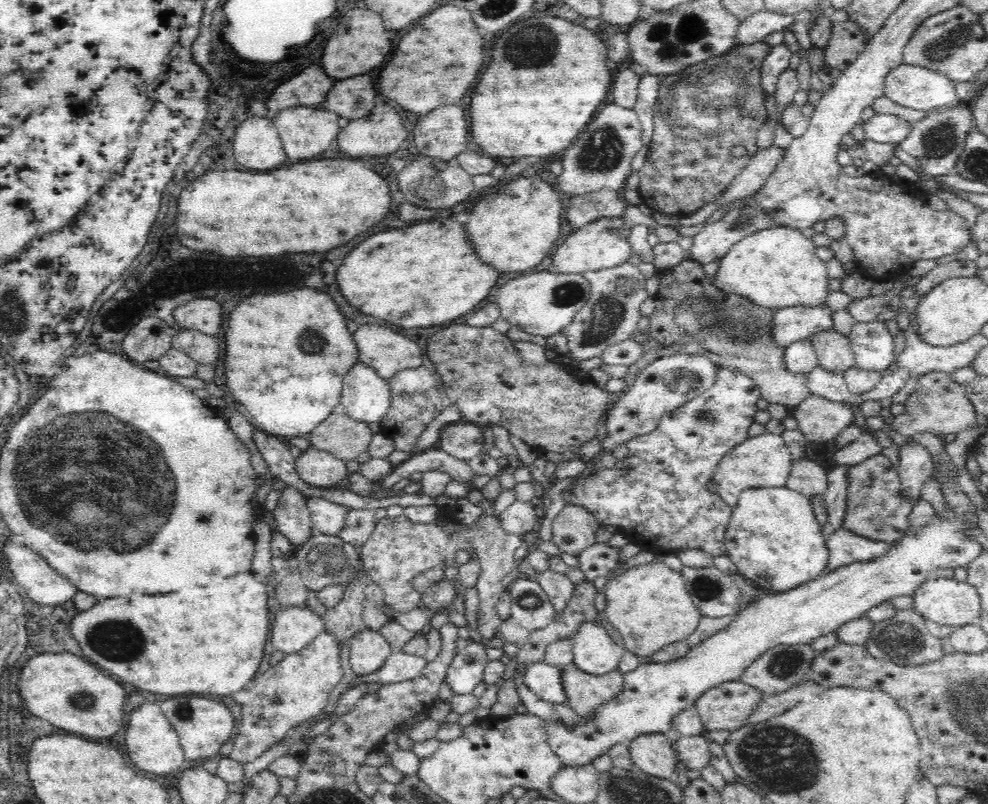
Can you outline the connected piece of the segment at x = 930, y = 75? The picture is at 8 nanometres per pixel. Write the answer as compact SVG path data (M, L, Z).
M902 64L885 76L884 96L906 108L932 111L959 102L955 82L928 68Z

